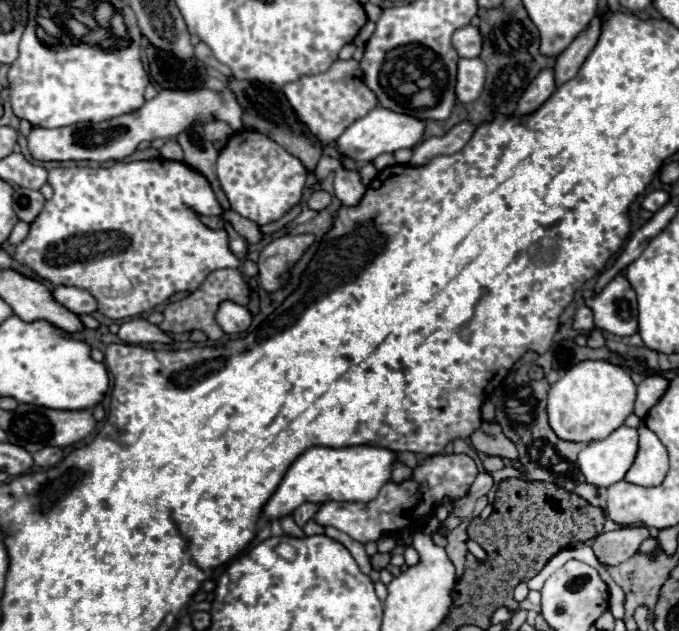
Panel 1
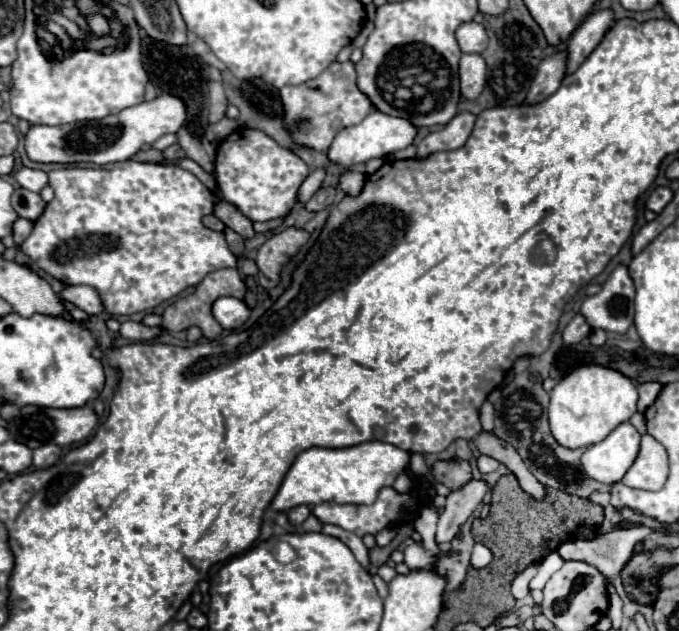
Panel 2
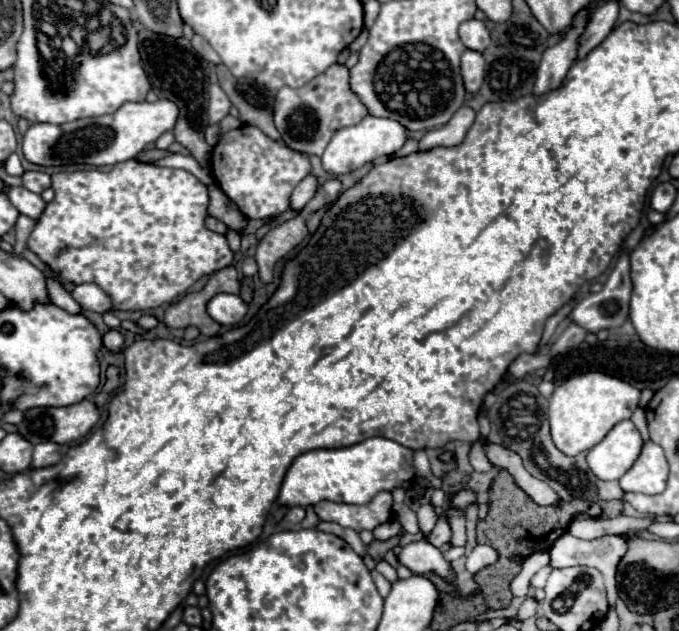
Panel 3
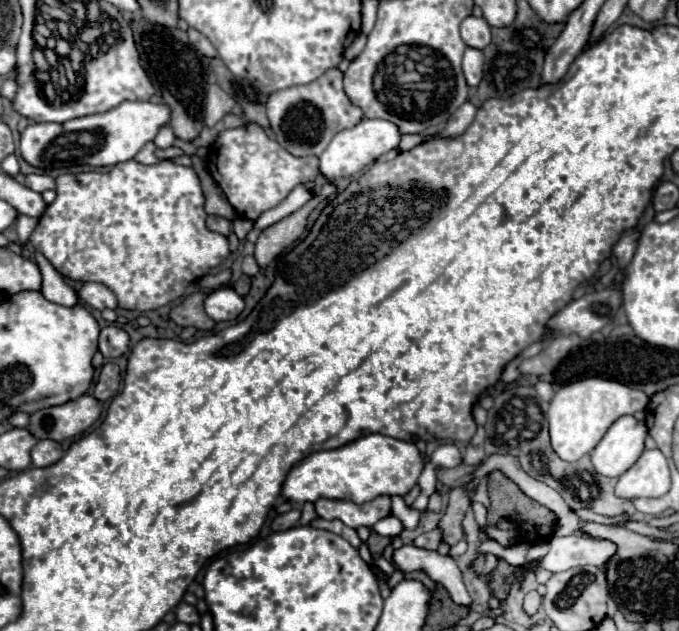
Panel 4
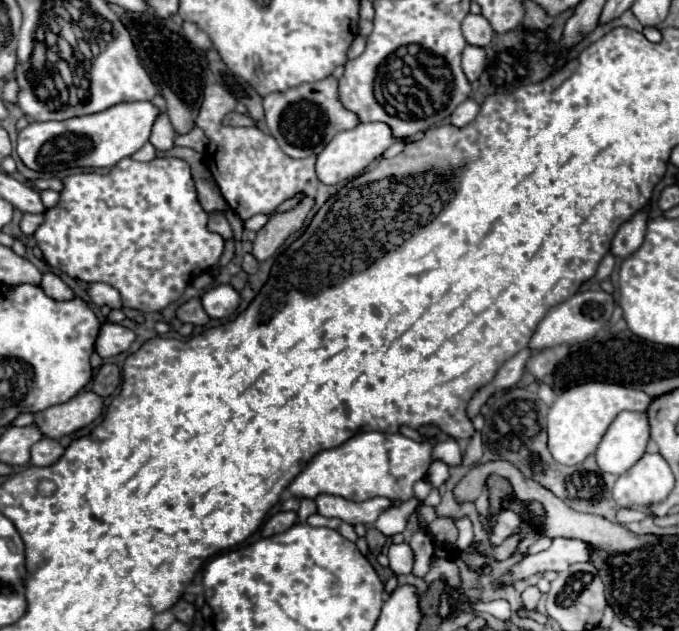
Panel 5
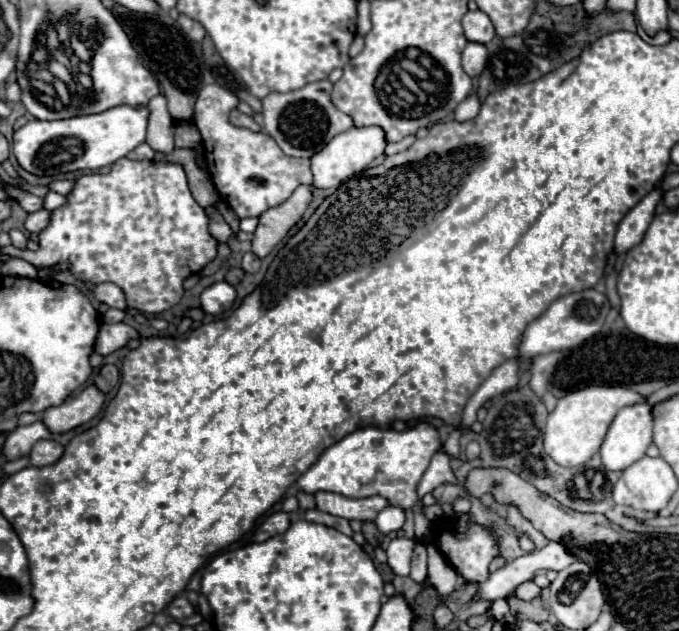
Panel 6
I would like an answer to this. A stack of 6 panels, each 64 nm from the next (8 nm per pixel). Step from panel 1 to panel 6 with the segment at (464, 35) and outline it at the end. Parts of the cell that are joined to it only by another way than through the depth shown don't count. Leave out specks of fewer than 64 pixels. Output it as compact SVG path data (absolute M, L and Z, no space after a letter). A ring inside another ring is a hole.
M482 10L466 12L466 16L462 18L462 28L464 28L464 36L470 42L488 44L494 38L494 26Z

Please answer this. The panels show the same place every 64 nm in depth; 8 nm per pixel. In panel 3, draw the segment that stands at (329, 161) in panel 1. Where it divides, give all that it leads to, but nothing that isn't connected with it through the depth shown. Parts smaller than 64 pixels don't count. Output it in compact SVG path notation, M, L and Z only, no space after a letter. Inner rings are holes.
M314 174L306 176L306 178L294 188L294 192L292 192L292 200L290 200L292 208L298 208L298 210L304 208L304 204L314 196L316 188L318 188L318 178L316 178Z

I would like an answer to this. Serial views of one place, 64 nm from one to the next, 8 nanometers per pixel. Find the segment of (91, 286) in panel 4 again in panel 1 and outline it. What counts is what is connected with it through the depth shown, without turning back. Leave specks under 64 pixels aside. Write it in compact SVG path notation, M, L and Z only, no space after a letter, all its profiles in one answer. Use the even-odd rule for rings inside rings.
M58 286L52 292L52 298L74 314L92 314L92 312L96 312L96 300L88 292L72 288L72 286Z

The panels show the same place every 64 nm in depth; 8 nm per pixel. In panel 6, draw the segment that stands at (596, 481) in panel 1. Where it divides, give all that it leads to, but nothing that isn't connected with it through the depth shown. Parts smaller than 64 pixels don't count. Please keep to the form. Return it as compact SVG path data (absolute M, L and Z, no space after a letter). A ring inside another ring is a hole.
M636 404L622 408L608 428L600 446L604 470L622 472L646 454L652 442L652 406Z

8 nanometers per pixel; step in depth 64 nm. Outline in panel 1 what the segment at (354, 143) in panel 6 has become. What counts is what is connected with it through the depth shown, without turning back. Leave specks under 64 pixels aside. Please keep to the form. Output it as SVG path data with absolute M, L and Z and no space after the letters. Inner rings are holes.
M378 106L372 112L368 112L364 118L356 120L350 128L344 130L344 134L338 138L338 152L346 158L352 158L352 160L372 162L376 156L380 156L384 152L414 148L422 140L424 128L426 128L426 122L420 120L420 118L400 114L400 112L392 112L384 106Z

